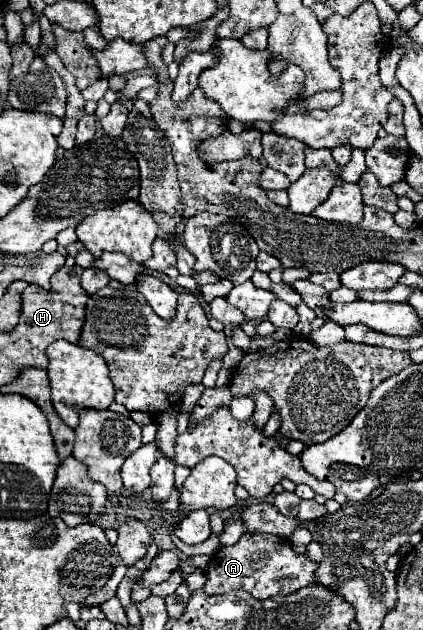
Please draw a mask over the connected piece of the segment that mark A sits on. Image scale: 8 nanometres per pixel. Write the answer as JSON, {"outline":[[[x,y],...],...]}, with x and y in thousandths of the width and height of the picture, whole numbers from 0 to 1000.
{"outline":[[[577,846],[558,865],[520,868],[501,881],[501,887],[492,894],[492,903],[487,903],[492,922],[482,929],[482,938],[492,944],[520,944],[530,938],[572,935],[572,938],[586,938],[591,944],[600,944],[605,951],[634,951],[634,948],[648,948],[648,944],[686,944],[686,941],[700,941],[714,932],[738,929],[747,903],[752,903],[752,894],[733,890],[719,878],[714,881],[700,878],[676,852],[652,852],[652,849],[634,849],[634,846]]]}

